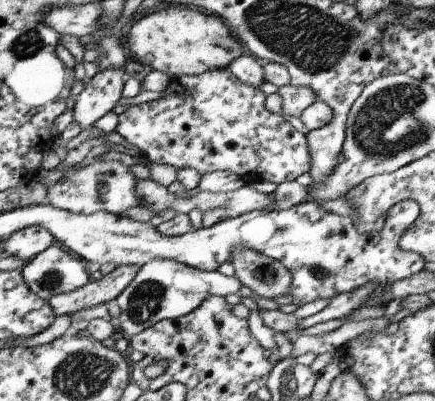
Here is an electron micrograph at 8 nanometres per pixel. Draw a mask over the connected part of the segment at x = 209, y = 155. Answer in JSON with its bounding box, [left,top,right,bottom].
[113,67,309,185]

